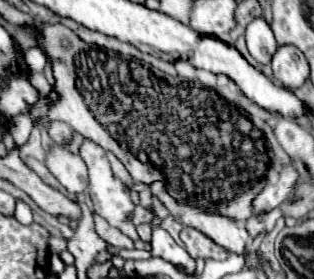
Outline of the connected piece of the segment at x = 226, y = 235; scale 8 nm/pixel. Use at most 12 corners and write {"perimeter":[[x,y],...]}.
{"perimeter":[[163,183],[151,191],[177,223],[205,233],[227,253],[245,253],[241,223],[177,205]]}

